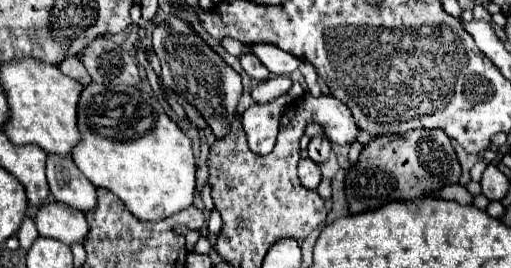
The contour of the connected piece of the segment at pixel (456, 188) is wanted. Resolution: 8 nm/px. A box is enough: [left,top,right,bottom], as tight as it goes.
[438,185,474,205]

